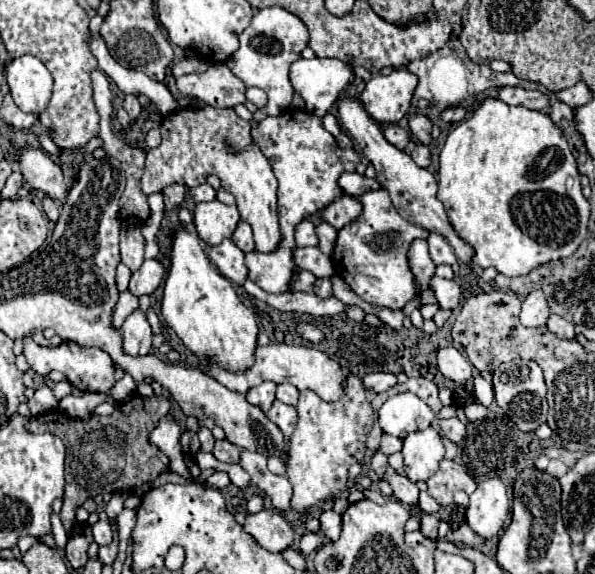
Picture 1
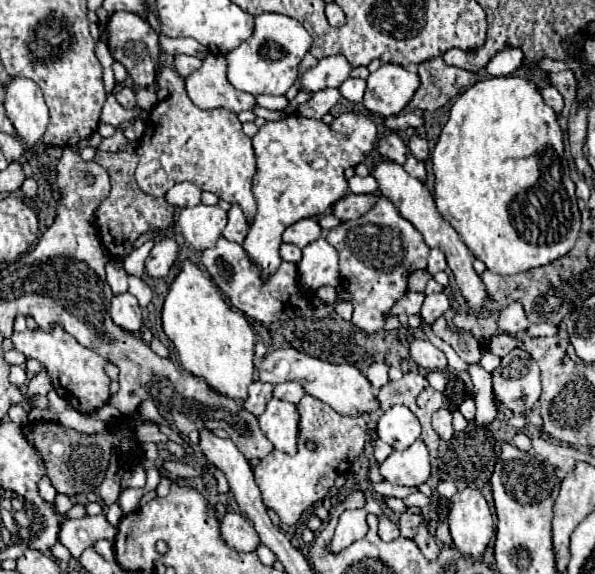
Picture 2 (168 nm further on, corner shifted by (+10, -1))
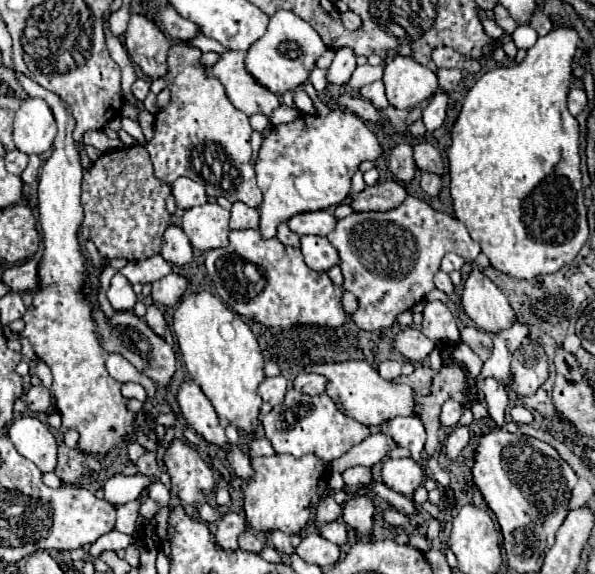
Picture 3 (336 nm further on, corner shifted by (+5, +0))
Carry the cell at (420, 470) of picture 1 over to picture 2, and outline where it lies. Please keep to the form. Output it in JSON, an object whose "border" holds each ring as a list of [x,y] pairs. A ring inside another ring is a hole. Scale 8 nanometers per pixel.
{"border":[[[417,440],[403,452],[393,452],[381,466],[381,476],[397,486],[417,486],[423,484],[431,474],[429,452],[423,440]]]}

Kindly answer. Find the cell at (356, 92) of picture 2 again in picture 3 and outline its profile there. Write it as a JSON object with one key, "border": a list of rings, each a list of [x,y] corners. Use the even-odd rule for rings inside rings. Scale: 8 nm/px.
{"border":[[[374,81],[370,85],[364,85],[360,89],[360,97],[368,99],[380,111],[388,107],[388,101],[386,101],[386,95],[384,95],[384,83],[382,81]]]}

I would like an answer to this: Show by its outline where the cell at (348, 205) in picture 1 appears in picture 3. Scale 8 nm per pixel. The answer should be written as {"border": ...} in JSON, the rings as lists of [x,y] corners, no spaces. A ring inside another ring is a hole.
{"border":[[[388,181],[366,187],[364,191],[352,197],[350,205],[354,211],[388,211],[398,207],[406,199],[406,195],[408,193],[400,183]]]}

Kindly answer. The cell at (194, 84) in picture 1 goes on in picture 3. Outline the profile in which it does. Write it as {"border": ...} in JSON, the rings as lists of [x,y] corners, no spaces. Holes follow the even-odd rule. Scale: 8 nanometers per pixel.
{"border":[[[238,51],[220,53],[218,63],[208,69],[208,77],[222,83],[230,103],[236,109],[246,115],[264,113],[270,117],[270,113],[280,105],[280,99],[268,89],[262,89],[262,85],[254,85],[254,79],[244,69],[244,55],[246,53]]]}

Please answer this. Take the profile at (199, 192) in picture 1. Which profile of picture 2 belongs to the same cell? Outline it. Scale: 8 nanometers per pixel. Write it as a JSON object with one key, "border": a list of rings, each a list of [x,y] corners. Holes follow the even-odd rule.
{"border":[[[179,182],[165,194],[165,200],[175,208],[195,206],[201,202],[201,190],[191,182]]]}

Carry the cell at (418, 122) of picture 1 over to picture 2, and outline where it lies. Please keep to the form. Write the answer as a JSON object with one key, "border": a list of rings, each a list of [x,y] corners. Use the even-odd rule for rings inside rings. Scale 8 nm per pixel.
{"border":[[[417,134],[409,138],[409,150],[411,150],[411,154],[413,154],[417,160],[427,160],[427,156],[429,156],[429,146],[427,146],[427,140],[419,138]]]}

